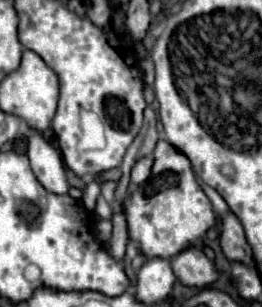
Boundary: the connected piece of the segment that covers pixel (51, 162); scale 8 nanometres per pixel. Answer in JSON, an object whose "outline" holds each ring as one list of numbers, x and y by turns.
{"outline":[[34,132,28,138,28,150,30,166,38,178,38,182,52,194,66,194,68,182,62,158,54,146,50,146,38,132]]}

